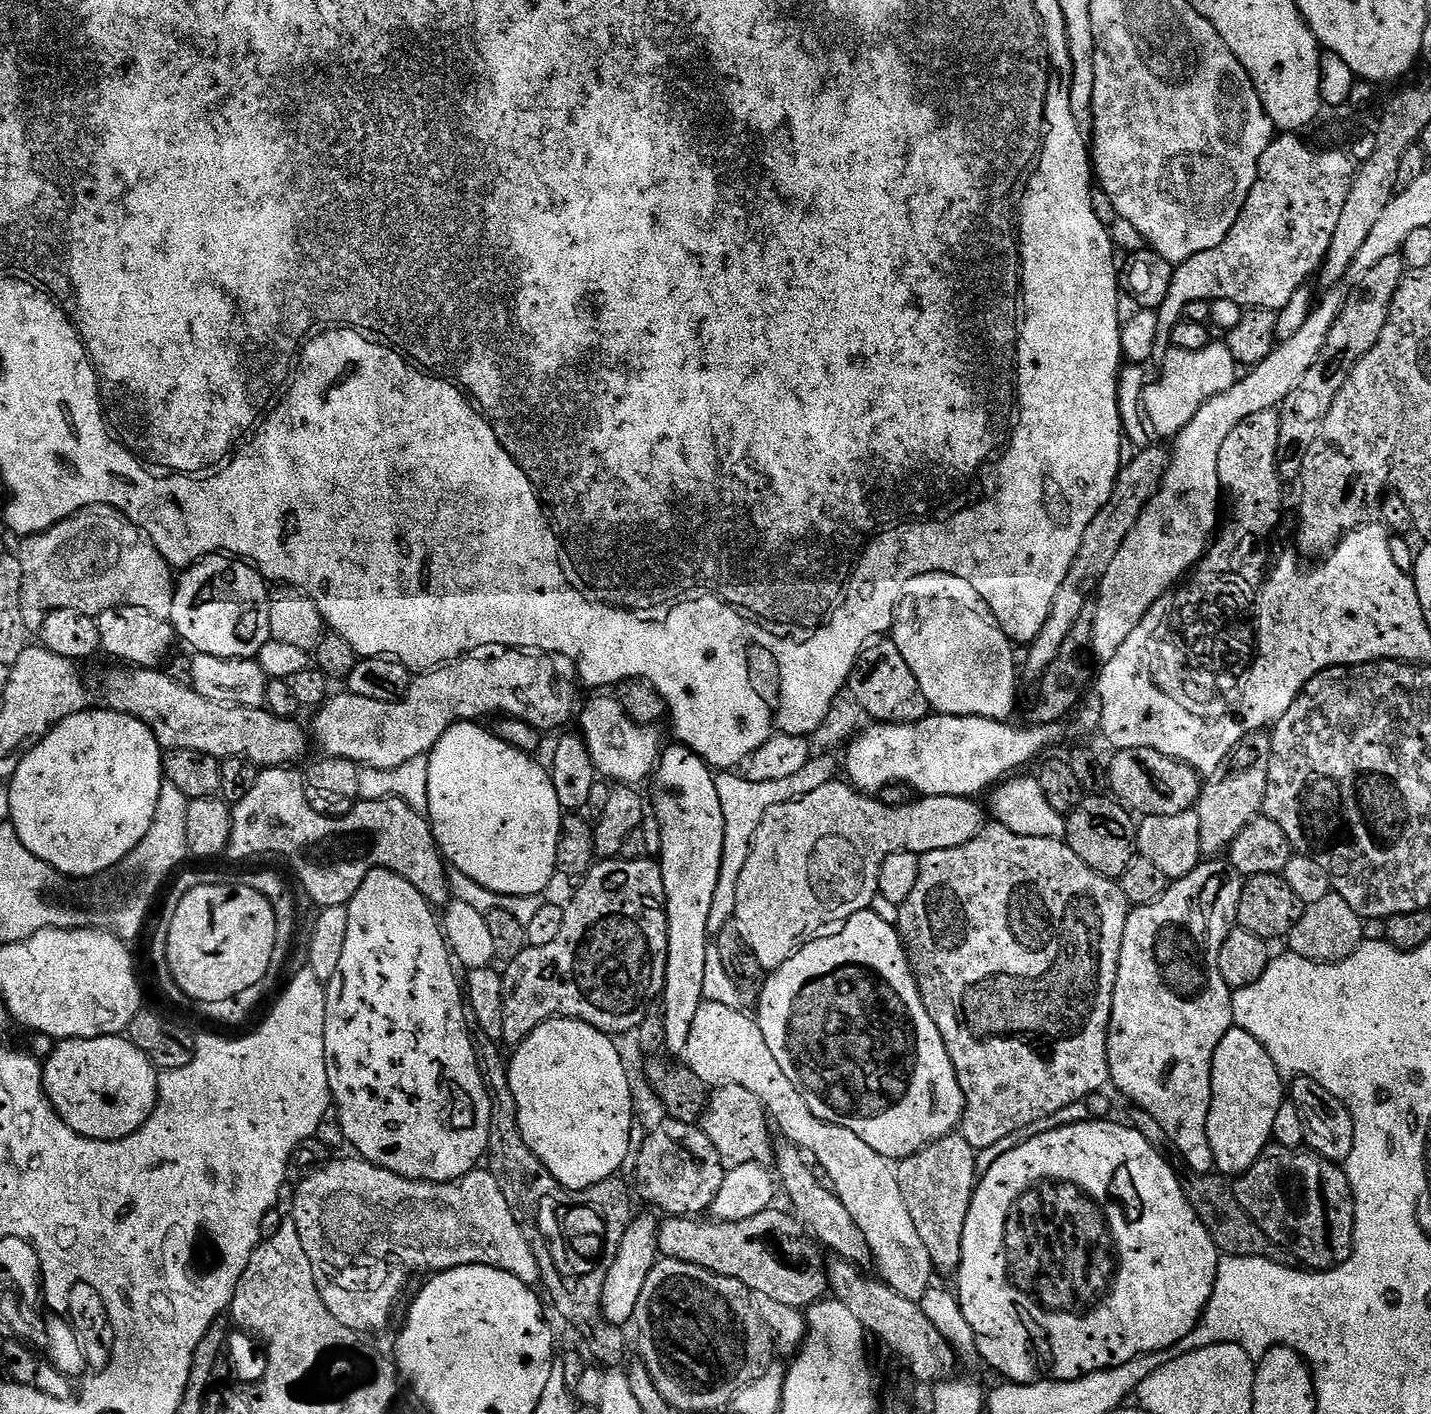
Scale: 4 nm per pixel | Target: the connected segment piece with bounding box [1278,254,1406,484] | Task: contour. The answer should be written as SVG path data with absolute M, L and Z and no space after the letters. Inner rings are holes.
M1397 254L1390 258L1382 258L1382 262L1374 266L1374 270L1368 270L1355 281L1356 289L1347 293L1344 309L1340 311L1340 317L1336 319L1326 338L1326 346L1322 346L1322 354L1318 354L1314 366L1306 370L1302 382L1283 400L1278 410L1278 468L1283 483L1299 481L1303 459L1306 458L1311 443L1317 440L1322 422L1326 420L1334 398L1341 392L1346 378L1350 378L1354 366L1358 366L1360 359L1378 342L1392 313L1394 294L1405 275L1404 257Z

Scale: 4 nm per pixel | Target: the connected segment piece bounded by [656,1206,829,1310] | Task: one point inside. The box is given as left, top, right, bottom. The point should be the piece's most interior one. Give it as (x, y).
(767, 1253)

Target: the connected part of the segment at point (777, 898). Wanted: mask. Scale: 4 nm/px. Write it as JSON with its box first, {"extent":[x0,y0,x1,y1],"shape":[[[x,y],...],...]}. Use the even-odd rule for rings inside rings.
{"extent":[734,778,986,969],"shape":[[[837,778],[826,786],[818,786],[814,794],[766,810],[736,887],[734,919],[743,947],[752,953],[761,969],[780,968],[805,944],[815,941],[823,930],[843,925],[854,914],[871,909],[872,899],[880,890],[882,862],[886,862],[890,854],[946,850],[965,844],[979,834],[986,817],[976,803],[967,796],[925,796],[913,799],[911,804],[891,808],[875,795],[865,794]]]}

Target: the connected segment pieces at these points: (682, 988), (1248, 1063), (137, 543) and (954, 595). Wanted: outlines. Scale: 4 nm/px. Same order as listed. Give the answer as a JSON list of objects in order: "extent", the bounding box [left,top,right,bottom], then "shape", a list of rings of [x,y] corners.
[{"extent":[650,742,724,1058],"shape":[[[672,742],[660,752],[651,784],[650,808],[661,826],[658,863],[668,903],[668,953],[662,993],[664,1048],[680,1058],[686,1050],[690,1026],[694,1026],[694,1014],[706,1000],[708,923],[714,920],[712,907],[724,857],[724,815],[713,769],[682,743]]]},{"extent":[1206,1026,1286,1178],"shape":[[[1233,1026],[1232,1029],[1218,1042],[1218,1050],[1214,1050],[1212,1059],[1212,1101],[1210,1114],[1206,1122],[1206,1134],[1210,1138],[1210,1150],[1214,1154],[1215,1171],[1228,1178],[1239,1178],[1244,1175],[1254,1162],[1269,1147],[1274,1130],[1274,1117],[1286,1103],[1286,1084],[1283,1084],[1282,1073],[1270,1054],[1258,1042],[1256,1036],[1246,1034],[1246,1030]]]},{"extent":[18,504,176,630],"shape":[[[99,504],[90,508],[84,508],[81,512],[76,512],[70,518],[66,518],[62,522],[58,522],[50,530],[40,532],[36,536],[29,536],[23,541],[24,544],[18,550],[18,557],[22,564],[22,584],[21,584],[21,618],[26,622],[26,626],[30,630],[38,630],[42,626],[45,616],[54,610],[74,610],[83,616],[98,617],[106,610],[111,608],[122,608],[132,606],[134,608],[141,608],[147,612],[152,612],[158,618],[168,620],[172,614],[172,607],[174,606],[174,594],[176,589],[174,587],[174,572],[168,565],[158,550],[148,541],[148,537],[144,535],[143,531],[137,525],[129,520],[126,516],[118,520],[116,516],[112,516],[106,512],[106,504]]]},{"extent":[890,570,1017,721],"shape":[[[930,570],[925,576],[911,576],[900,587],[890,637],[914,672],[924,703],[933,713],[1003,721],[1011,717],[1008,715],[1016,708],[1017,649],[992,617],[992,611],[984,606],[977,591],[971,588],[970,582],[942,570]]]}]

